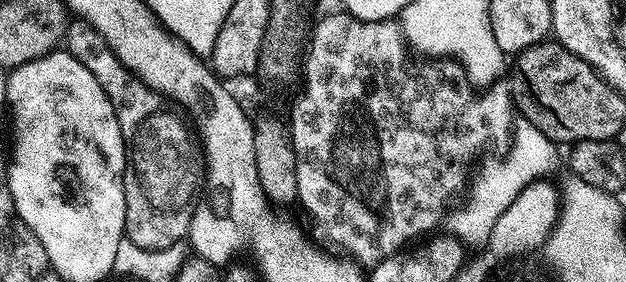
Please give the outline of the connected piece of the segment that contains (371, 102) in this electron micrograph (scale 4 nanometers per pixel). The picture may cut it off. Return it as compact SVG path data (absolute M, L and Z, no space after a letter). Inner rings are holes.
M323 16L316 22L315 29L313 27L310 29L309 43L306 45L305 55L301 61L303 89L300 90L299 97L296 98L295 105L291 108L291 116L289 115L291 140L297 162L297 190L299 191L297 200L300 205L303 203L304 210L311 215L311 220L319 227L320 234L333 247L348 252L352 256L350 259L356 265L374 266L380 264L385 258L402 253L412 242L418 241L438 229L435 227L446 218L451 203L462 192L464 195L473 176L471 167L474 166L475 159L486 148L501 147L500 149L502 149L504 147L503 124L514 125L517 113L515 103L511 100L511 89L506 83L496 82L482 90L477 90L476 85L472 84L467 77L466 69L458 60L454 58L420 58L413 54L406 37L403 36L402 23L396 22L394 19L342 19L338 20L335 16Z

